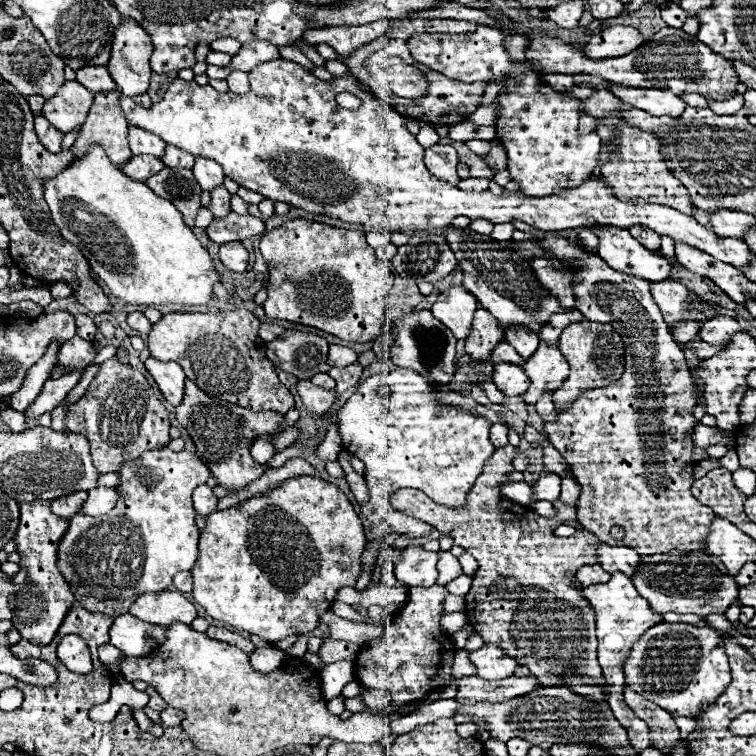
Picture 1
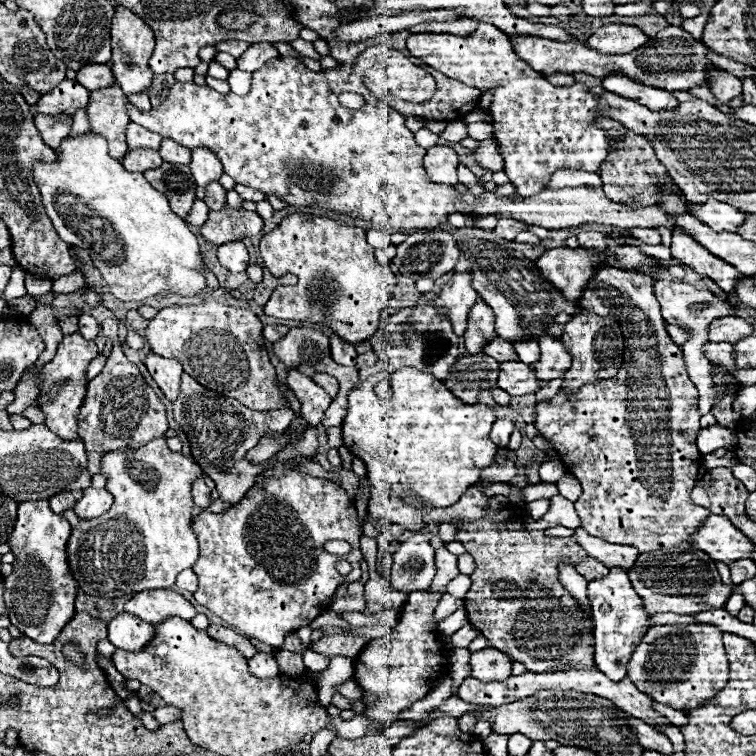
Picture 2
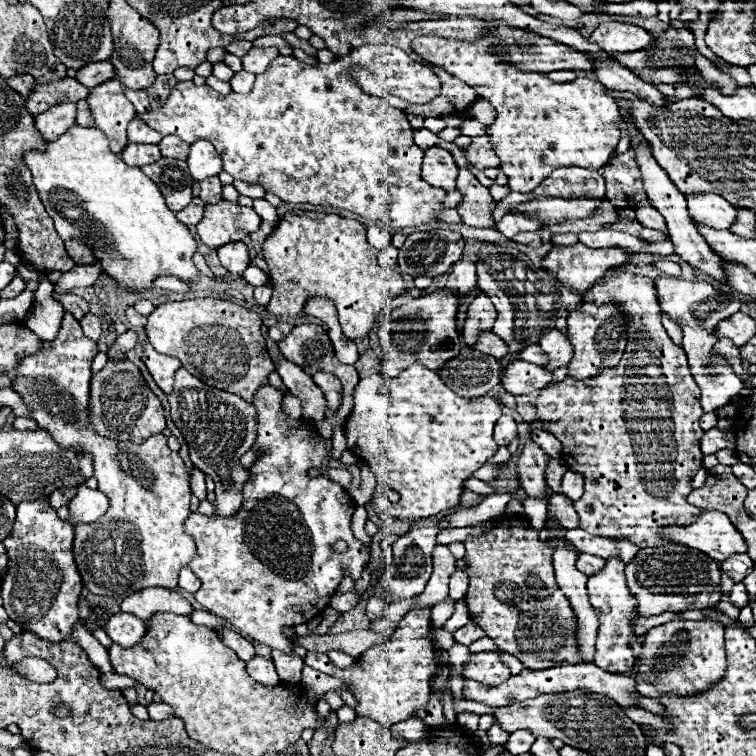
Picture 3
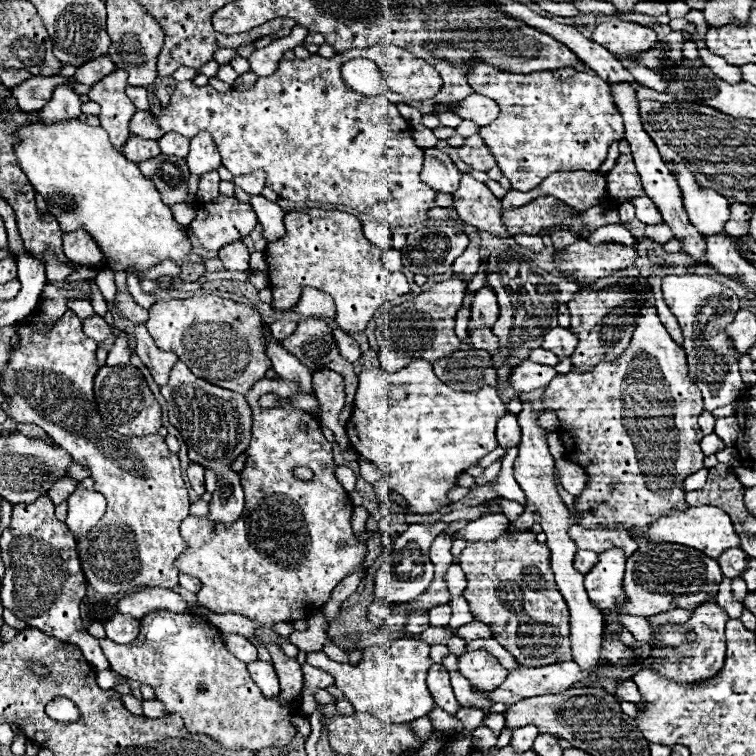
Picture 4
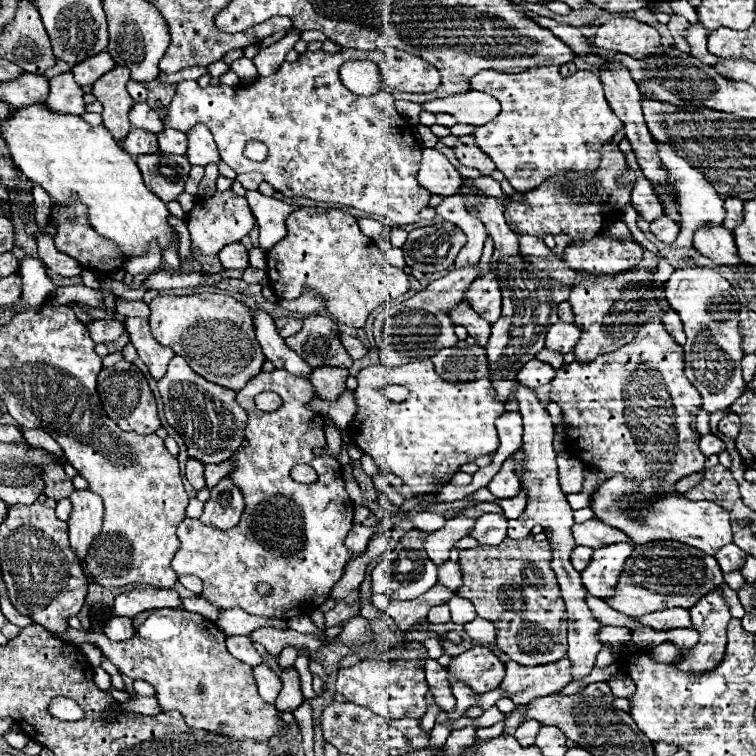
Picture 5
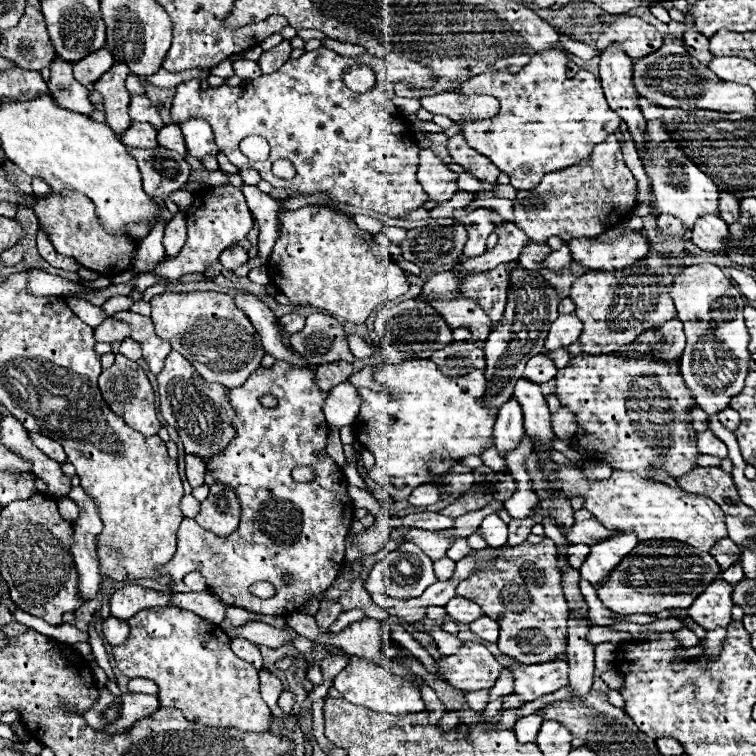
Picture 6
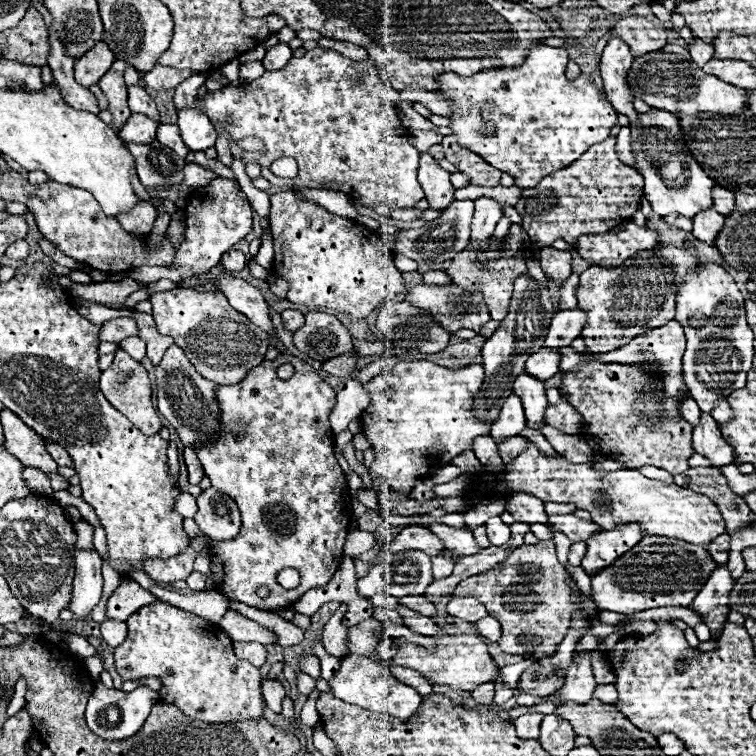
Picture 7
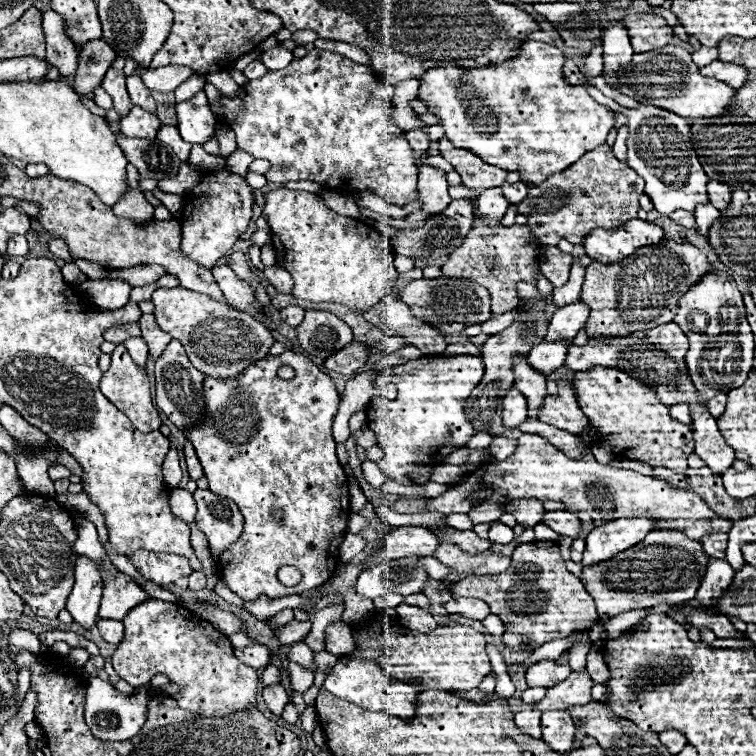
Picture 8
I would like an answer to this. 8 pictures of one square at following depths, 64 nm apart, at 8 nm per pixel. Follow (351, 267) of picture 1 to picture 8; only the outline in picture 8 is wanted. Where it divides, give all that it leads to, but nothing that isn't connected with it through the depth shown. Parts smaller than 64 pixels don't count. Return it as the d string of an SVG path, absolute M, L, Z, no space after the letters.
M278 188L264 196L266 206L262 216L268 220L272 232L276 264L292 274L294 298L342 304L352 312L364 314L396 290L398 272L394 266L394 250L388 238L376 228L328 210L310 192Z

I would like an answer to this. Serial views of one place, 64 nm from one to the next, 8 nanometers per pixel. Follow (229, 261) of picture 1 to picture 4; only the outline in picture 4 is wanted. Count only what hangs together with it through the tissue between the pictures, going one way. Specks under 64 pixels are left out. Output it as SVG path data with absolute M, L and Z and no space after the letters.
M232 242L224 248L220 248L218 258L224 262L226 270L232 270L232 272L246 272L250 268L248 266L250 252L242 242Z

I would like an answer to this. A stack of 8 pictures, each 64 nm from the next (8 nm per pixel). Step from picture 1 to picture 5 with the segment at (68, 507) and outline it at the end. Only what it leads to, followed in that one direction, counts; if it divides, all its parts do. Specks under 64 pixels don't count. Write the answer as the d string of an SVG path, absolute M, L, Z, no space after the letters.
M44 466L42 468L42 476L44 476L44 482L46 482L46 490L44 494L52 500L62 500L62 498L68 498L72 492L74 492L74 484L72 484L72 478L66 476L64 468L62 466Z

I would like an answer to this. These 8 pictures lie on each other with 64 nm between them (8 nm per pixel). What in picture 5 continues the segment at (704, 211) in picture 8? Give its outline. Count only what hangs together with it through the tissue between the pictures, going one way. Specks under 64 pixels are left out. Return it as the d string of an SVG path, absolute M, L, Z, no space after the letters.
M722 226L716 228L702 228L694 232L694 248L714 260L720 266L730 266L734 270L748 270L750 266L740 264L740 256L736 252L736 244L732 240L732 234L724 230Z

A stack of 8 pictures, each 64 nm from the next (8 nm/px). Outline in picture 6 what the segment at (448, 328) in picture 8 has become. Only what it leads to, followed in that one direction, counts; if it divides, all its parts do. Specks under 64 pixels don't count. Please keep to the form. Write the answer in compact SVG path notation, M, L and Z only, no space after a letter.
M458 296L456 300L450 302L432 302L432 306L444 316L450 328L466 328L480 342L484 342L488 338L488 332L492 330L490 318L470 298Z

